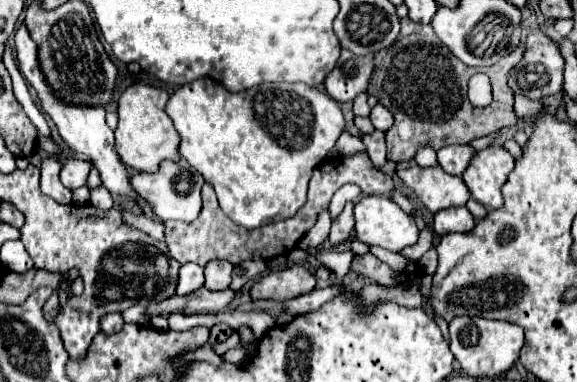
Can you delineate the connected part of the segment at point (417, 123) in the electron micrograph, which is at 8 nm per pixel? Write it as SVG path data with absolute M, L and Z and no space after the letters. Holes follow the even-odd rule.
M410 18L400 20L402 30L396 42L388 50L380 50L376 58L374 74L368 82L368 94L376 96L394 114L394 126L386 132L388 160L410 162L422 146L440 150L442 146L456 142L472 142L494 130L514 126L518 122L512 104L514 94L508 86L508 74L524 56L524 44L520 44L512 54L504 56L490 68L470 68L450 54L450 50L438 40L432 26L416 26ZM484 72L492 78L494 100L486 108L476 108L470 104L466 90L472 74Z

